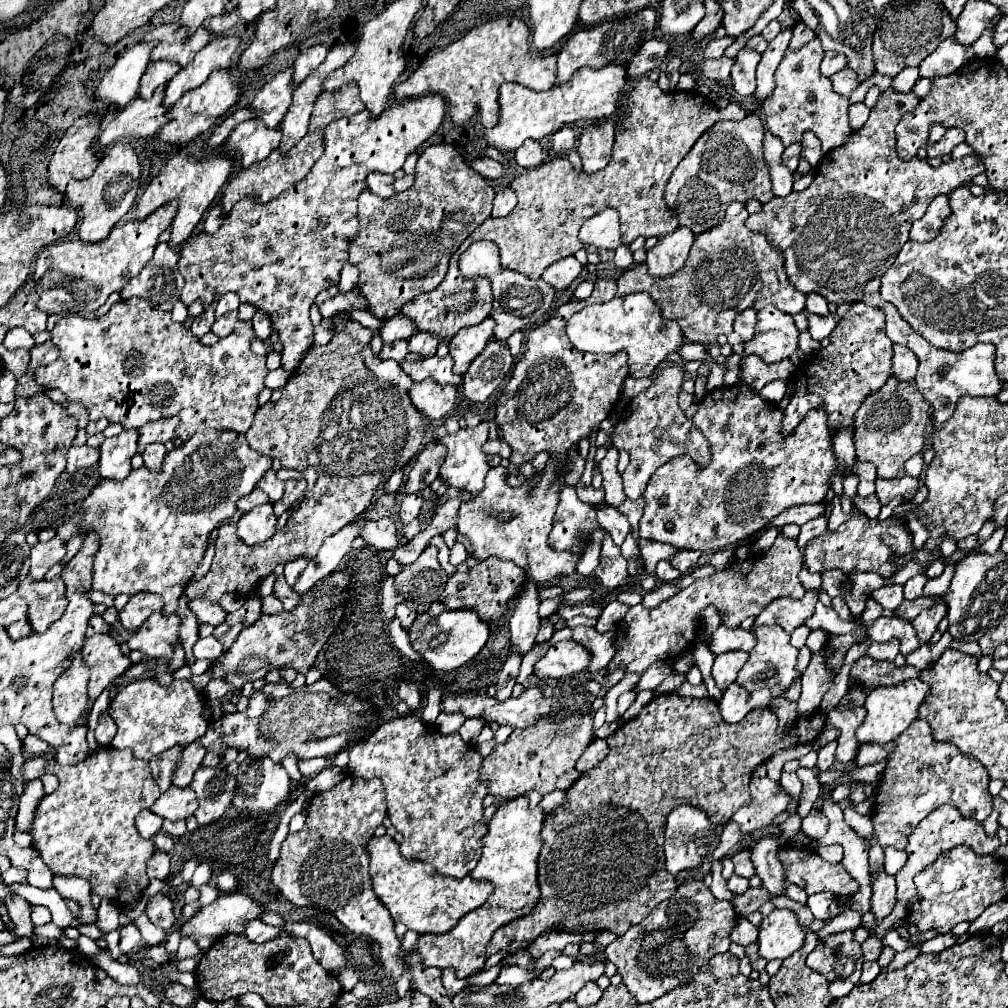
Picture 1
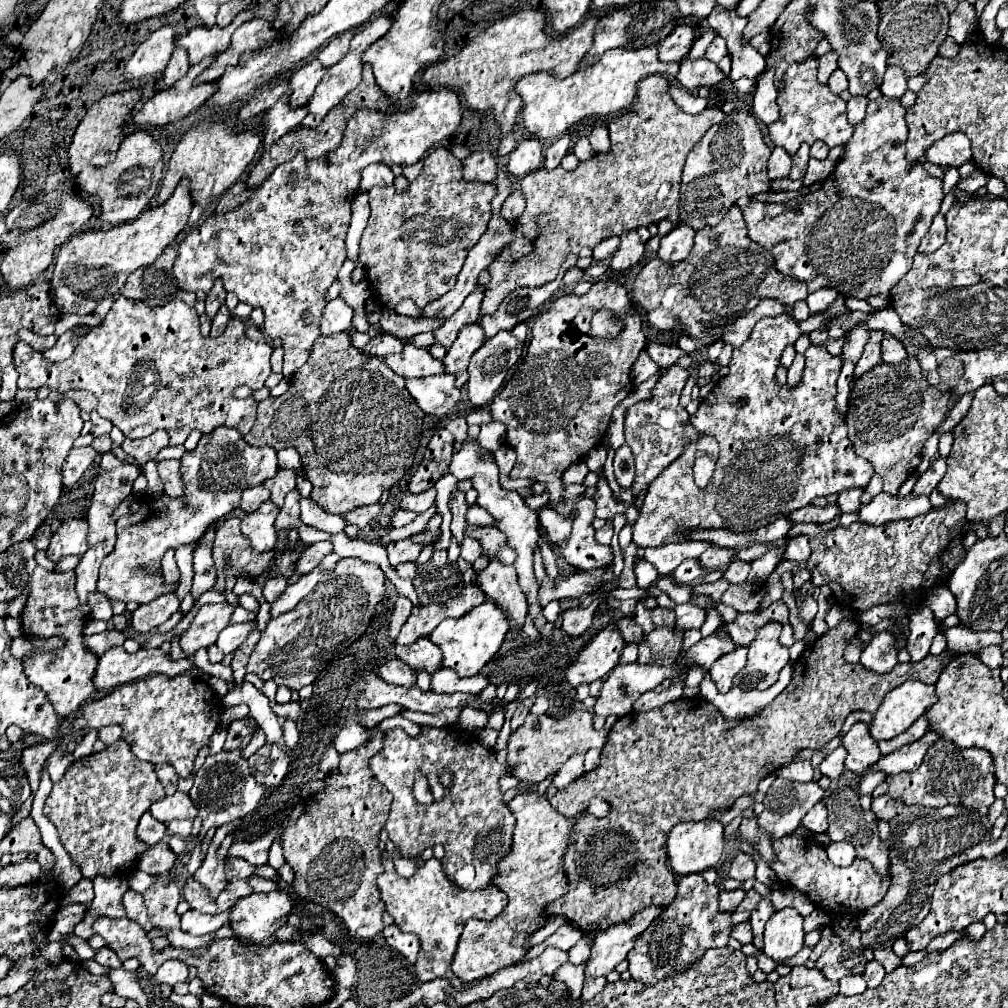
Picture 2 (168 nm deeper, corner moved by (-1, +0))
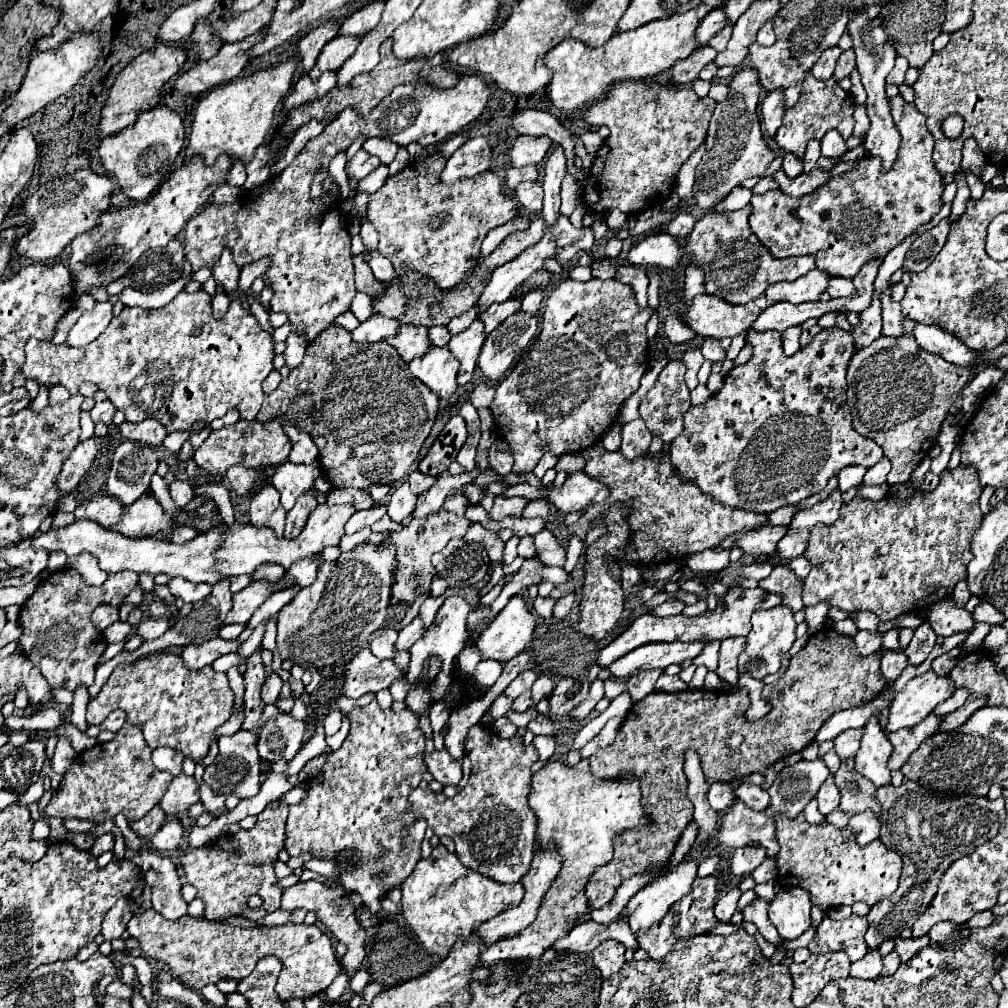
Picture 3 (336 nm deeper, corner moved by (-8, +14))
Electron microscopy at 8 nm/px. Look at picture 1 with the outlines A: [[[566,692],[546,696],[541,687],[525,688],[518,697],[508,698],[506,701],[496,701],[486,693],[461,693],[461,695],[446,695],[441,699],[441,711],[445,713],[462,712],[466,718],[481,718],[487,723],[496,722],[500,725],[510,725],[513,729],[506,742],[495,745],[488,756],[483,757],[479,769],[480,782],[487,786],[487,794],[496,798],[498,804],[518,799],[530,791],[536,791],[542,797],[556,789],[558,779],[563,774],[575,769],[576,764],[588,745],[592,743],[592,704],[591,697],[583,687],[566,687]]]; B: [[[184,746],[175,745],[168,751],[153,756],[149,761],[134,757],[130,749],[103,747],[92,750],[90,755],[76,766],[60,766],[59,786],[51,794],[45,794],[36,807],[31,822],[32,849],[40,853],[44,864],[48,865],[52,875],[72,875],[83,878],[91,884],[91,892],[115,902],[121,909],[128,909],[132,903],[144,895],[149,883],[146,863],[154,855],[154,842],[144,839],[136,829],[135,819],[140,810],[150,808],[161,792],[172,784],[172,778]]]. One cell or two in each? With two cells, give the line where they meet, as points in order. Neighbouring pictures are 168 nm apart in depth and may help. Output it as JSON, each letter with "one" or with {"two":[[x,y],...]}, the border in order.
{"A":{"two":[[591,715],[569,715],[558,724],[542,719],[533,725],[513,729]]},"B":{"two":[[149,761],[148,767],[151,777],[161,791]]}}

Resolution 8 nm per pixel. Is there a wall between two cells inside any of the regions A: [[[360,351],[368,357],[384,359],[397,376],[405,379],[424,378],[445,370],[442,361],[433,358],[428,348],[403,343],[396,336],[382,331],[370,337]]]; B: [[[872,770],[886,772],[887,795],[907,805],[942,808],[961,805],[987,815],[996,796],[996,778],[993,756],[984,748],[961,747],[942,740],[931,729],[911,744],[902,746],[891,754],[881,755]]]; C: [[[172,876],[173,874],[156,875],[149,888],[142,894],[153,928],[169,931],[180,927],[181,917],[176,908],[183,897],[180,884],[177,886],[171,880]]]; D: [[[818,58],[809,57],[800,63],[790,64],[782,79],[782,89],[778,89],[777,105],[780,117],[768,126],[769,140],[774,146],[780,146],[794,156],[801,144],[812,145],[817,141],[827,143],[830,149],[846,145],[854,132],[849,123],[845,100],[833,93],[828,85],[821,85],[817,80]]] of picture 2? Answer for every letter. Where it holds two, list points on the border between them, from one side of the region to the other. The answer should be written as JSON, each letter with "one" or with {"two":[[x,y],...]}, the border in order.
{"A":{"two":[[404,343],[399,351],[388,354],[383,358]]},"B":{"two":[[940,739],[926,751],[920,766],[914,771],[899,771],[887,775]]},"C":"one","D":"one"}

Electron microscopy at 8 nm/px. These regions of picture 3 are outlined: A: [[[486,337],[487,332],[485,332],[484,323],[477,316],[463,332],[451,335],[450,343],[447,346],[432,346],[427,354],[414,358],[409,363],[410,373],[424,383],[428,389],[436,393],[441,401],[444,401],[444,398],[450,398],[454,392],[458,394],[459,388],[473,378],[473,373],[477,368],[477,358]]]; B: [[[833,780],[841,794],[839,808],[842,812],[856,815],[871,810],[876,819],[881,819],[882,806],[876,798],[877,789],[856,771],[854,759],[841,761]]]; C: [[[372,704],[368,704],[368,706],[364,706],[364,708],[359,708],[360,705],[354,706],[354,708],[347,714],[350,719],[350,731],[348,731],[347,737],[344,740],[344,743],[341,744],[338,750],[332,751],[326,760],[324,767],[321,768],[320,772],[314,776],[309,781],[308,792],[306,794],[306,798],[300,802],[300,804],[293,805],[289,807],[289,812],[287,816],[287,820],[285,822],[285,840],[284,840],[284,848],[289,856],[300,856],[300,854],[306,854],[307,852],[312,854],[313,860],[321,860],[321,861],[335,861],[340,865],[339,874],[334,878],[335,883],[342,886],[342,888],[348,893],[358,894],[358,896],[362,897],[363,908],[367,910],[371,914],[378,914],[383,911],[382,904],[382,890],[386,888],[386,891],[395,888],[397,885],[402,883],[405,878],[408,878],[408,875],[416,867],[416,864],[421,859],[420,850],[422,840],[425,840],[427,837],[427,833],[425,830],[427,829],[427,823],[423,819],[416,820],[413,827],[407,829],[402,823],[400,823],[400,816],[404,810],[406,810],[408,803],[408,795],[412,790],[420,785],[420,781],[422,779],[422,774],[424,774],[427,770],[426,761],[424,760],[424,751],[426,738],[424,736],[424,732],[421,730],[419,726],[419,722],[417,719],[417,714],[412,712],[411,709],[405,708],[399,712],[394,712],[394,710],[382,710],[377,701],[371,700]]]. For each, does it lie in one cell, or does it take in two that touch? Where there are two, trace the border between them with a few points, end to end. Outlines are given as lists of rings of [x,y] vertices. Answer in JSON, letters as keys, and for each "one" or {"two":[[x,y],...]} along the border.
{"A":{"two":[[447,346],[449,351],[458,360],[456,382],[459,387]]},"B":"one","C":"one"}

